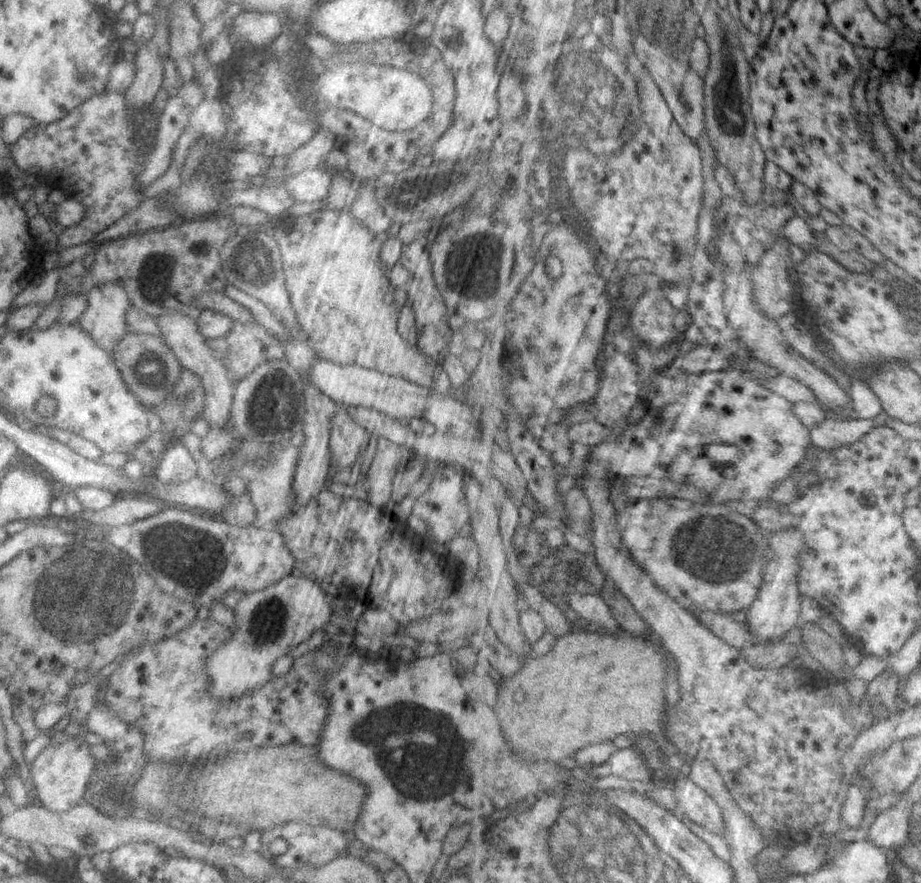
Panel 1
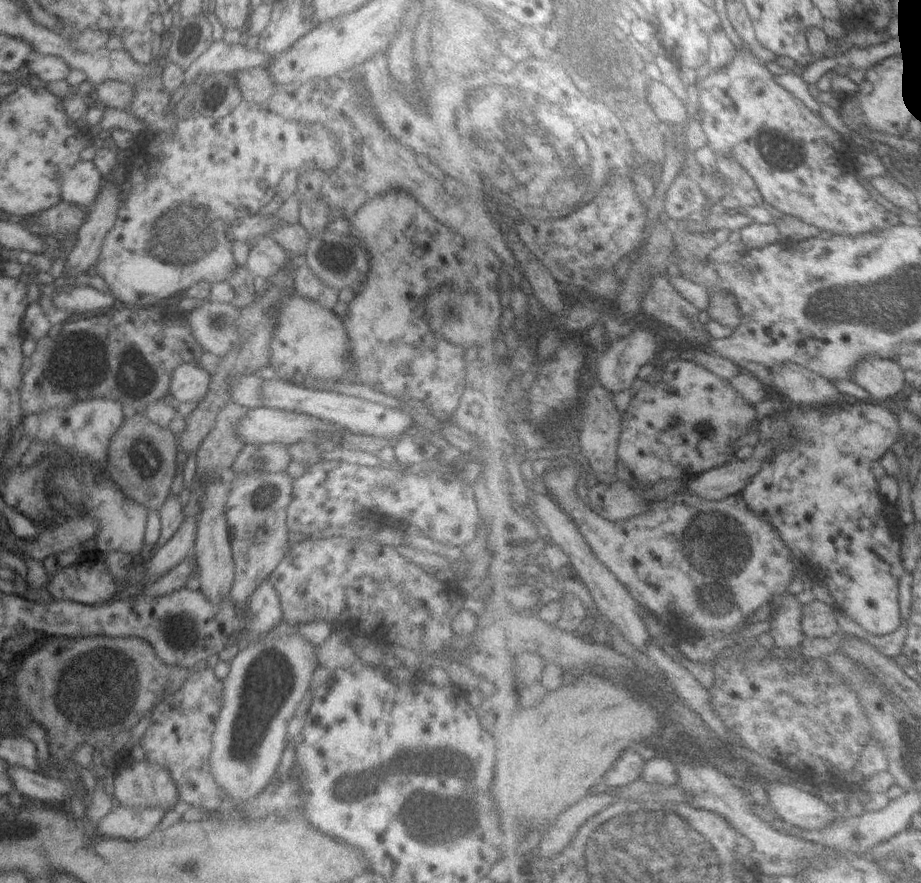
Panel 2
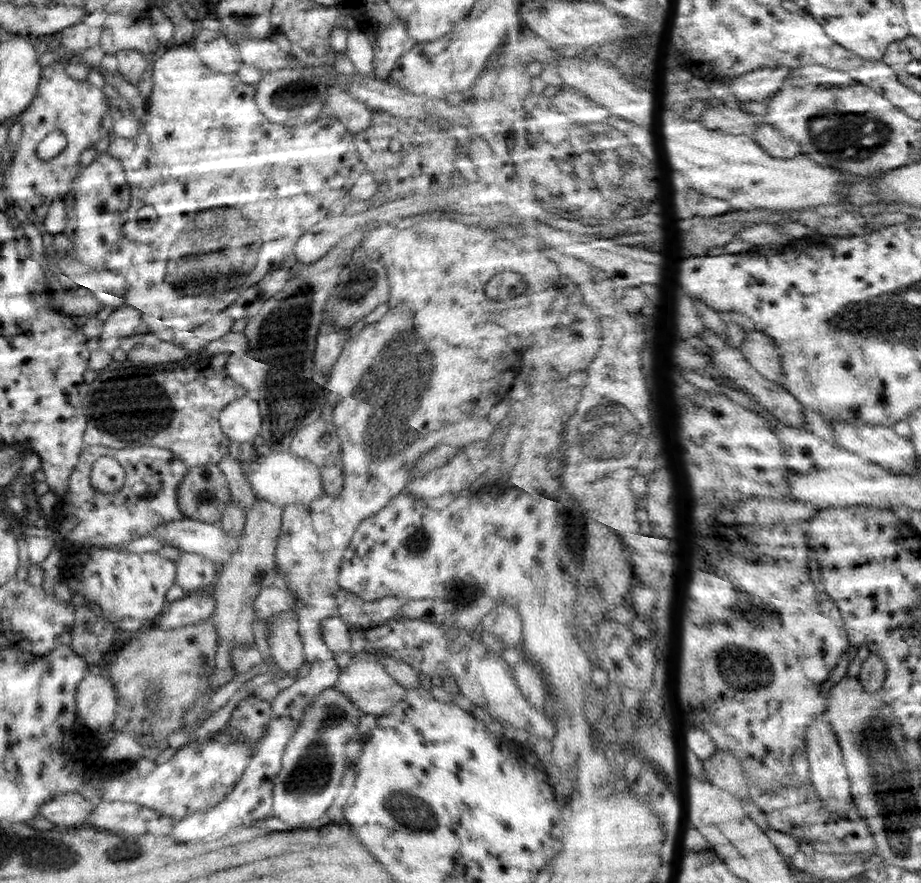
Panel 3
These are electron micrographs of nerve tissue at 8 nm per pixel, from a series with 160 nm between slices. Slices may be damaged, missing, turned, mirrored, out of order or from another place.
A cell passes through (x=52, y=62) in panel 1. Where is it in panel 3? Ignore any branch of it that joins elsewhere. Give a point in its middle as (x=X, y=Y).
(x=78, y=110)

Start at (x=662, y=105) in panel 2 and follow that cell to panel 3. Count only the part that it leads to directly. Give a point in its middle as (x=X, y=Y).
(x=732, y=120)

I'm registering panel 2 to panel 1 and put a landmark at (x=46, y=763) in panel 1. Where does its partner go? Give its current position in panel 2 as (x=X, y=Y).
(x=93, y=855)

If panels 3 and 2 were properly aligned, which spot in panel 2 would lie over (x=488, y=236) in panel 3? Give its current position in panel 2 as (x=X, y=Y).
(x=435, y=222)

